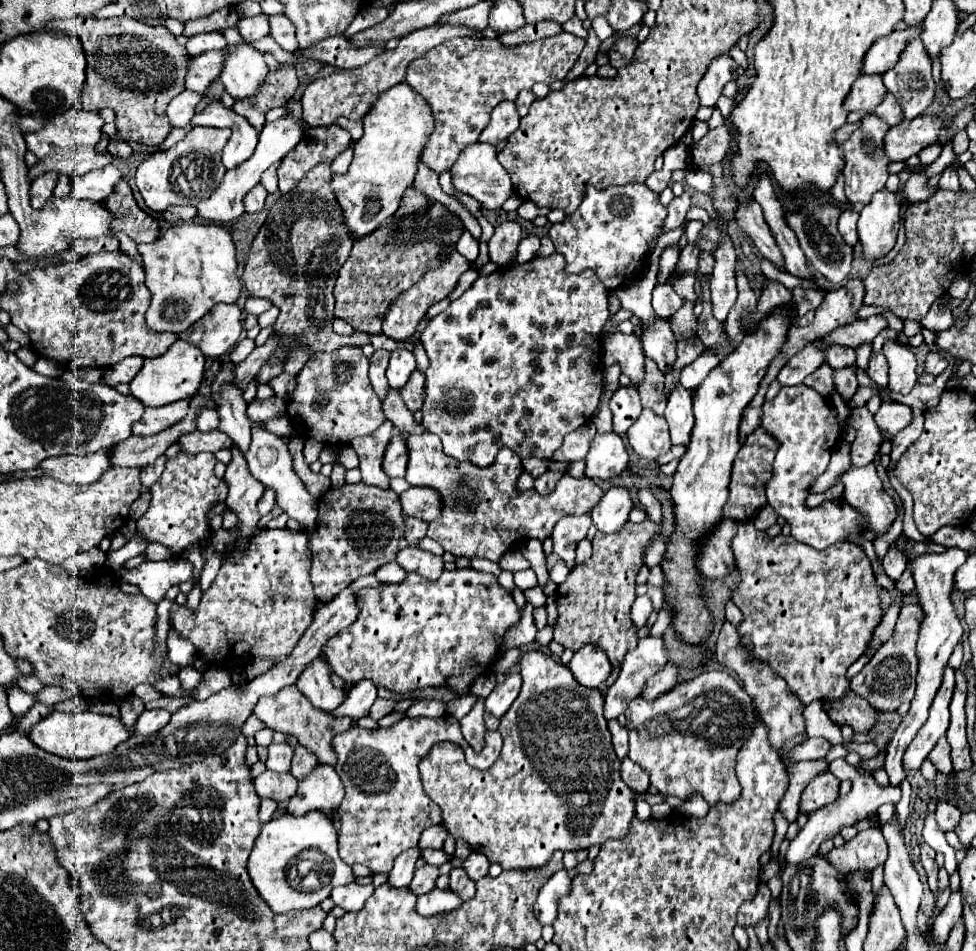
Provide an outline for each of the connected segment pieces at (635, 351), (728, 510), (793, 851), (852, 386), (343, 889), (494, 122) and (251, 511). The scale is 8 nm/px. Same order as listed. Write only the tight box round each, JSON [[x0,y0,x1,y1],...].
[[602,328,644,386],[724,428,778,522],[786,758,902,864],[834,366,858,400],[330,882,374,912],[480,102,518,146],[224,446,266,540]]

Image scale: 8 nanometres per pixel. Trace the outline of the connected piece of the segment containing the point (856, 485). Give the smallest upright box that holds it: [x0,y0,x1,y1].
[844,466,896,534]

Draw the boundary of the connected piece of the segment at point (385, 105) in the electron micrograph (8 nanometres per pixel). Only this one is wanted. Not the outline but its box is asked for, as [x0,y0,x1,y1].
[330,84,434,240]

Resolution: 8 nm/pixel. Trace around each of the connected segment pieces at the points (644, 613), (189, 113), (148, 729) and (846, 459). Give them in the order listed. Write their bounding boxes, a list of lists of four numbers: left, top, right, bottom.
[[630,594,652,628],[166,90,200,128],[134,710,172,736],[810,441,851,494]]

